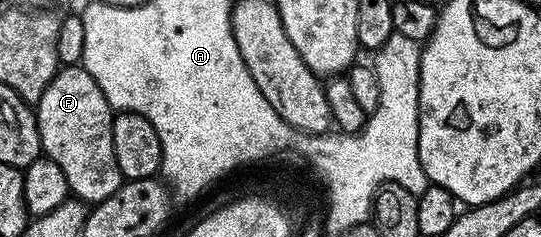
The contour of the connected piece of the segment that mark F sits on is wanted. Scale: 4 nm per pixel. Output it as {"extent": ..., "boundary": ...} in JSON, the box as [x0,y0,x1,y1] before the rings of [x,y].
{"extent":[36,66,123,204],"boundary":[[[62,66],[58,75],[44,88],[40,100],[36,104],[38,116],[38,131],[42,141],[42,152],[51,158],[60,172],[64,172],[64,180],[68,180],[71,195],[77,201],[87,204],[97,204],[108,200],[123,184],[120,164],[116,164],[116,148],[112,148],[112,124],[115,111],[111,110],[104,92],[100,92],[100,84],[92,80],[85,66]]]}

